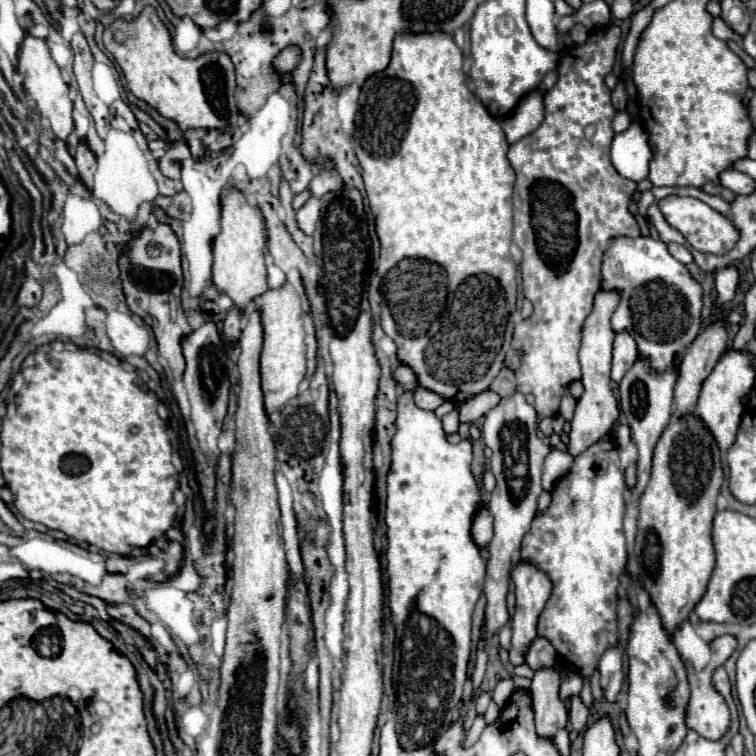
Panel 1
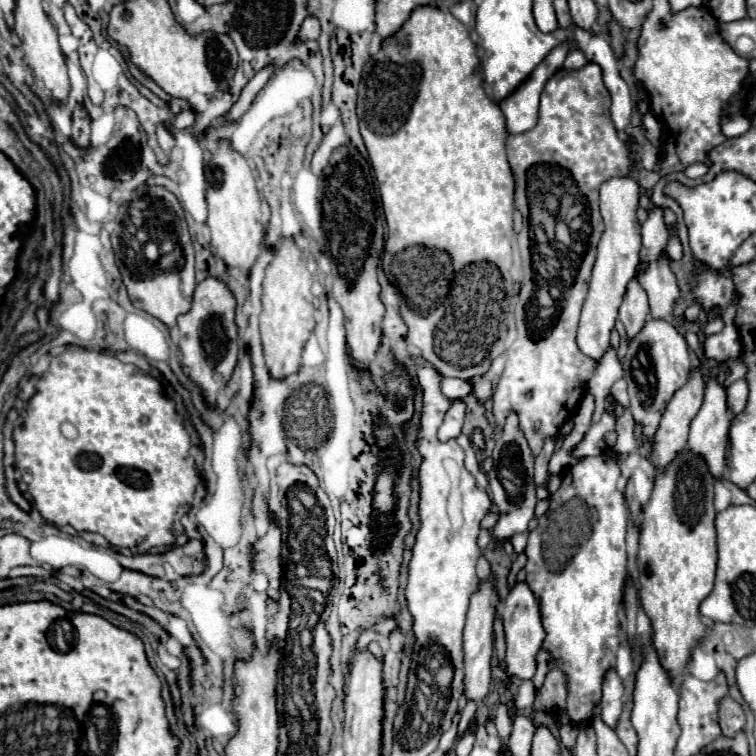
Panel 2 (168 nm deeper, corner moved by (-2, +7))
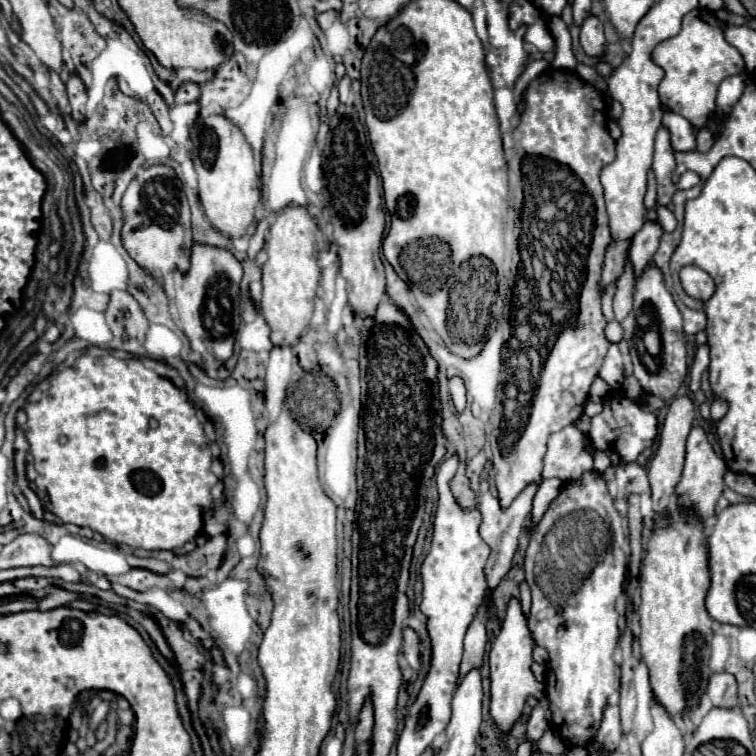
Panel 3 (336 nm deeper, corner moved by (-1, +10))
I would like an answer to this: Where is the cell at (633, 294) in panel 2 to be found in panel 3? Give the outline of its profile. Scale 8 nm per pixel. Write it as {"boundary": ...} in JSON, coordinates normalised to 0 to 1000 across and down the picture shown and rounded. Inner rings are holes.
{"boundary":[[[853,294],[853,299],[840,310],[840,315],[835,320],[835,331],[832,331],[832,347],[837,352],[840,368],[845,368],[851,362],[851,354],[856,354],[856,349],[861,349],[864,336],[869,333],[874,310],[877,310],[877,304],[869,294]]]}

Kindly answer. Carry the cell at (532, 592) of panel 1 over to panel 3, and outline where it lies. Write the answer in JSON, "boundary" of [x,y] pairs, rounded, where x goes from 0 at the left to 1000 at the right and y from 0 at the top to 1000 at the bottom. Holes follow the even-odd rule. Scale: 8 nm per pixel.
{"boundary":[[[676,791],[671,799],[671,812],[663,825],[660,841],[652,847],[649,862],[647,862],[647,881],[649,881],[649,947],[665,966],[665,971],[673,968],[676,958],[689,947],[692,931],[697,921],[721,921],[721,907],[708,899],[702,889],[705,878],[705,857],[708,847],[702,841],[702,833],[697,828],[697,817],[689,807],[689,794]]]}

